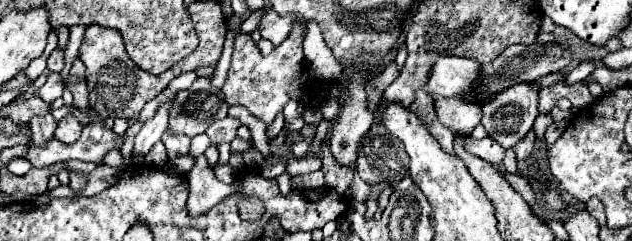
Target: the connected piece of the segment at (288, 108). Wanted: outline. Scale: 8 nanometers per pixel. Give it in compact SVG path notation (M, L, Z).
M290 100L283 109L285 126L287 133L290 134L294 131L300 131L305 125L301 115L297 112L298 103L295 100Z

